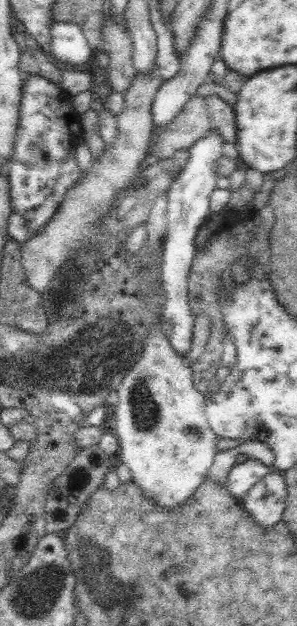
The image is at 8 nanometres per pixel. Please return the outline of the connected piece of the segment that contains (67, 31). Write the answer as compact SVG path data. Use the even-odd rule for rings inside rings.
M56 21L51 24L50 56L68 65L82 65L94 57L94 51L80 25L72 21Z

